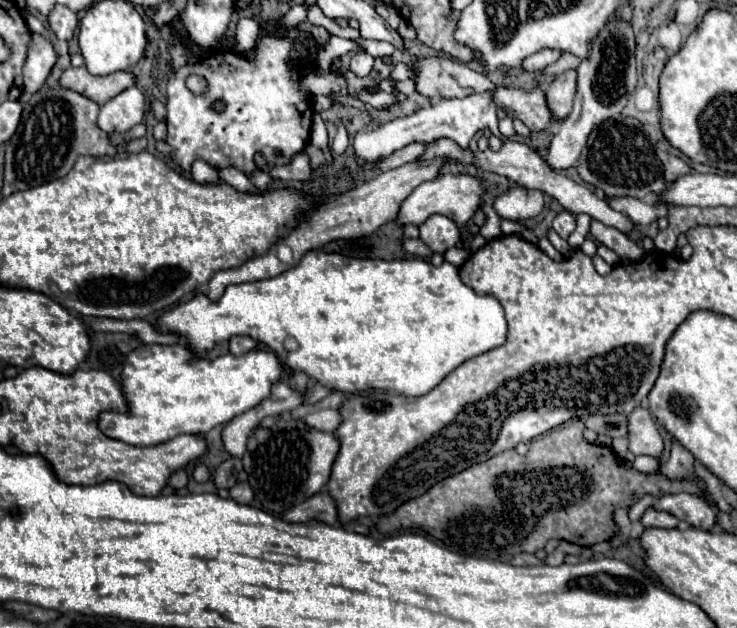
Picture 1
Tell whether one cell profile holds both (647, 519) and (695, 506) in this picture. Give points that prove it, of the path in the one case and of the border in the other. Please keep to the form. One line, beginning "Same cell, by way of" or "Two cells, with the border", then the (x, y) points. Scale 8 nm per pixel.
Two cells, with the border (654, 507), (656, 510), (669, 512), (670, 514), (672, 514), (672, 516), (678, 518), (678, 520), (681, 520), (682, 524)

